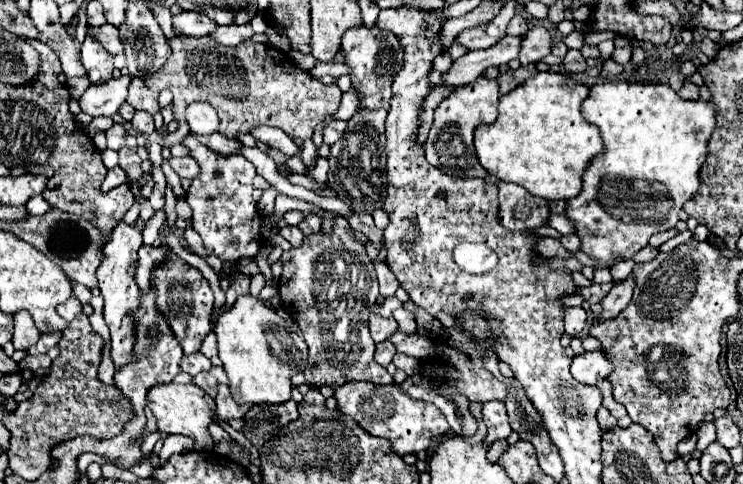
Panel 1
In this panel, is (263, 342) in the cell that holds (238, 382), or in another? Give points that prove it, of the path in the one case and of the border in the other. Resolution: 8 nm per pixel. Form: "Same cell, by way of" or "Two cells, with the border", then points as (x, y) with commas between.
Same cell, by way of (236, 379)

